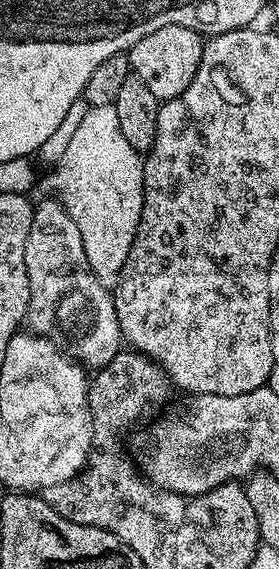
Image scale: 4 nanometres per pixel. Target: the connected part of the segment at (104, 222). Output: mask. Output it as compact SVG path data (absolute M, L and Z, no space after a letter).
M87 106L85 110L54 167L54 175L47 177L46 187L50 190L47 192L56 193L68 217L76 221L94 276L101 283L113 285L128 257L128 249L132 249L140 221L144 159L139 151L128 145L114 106Z

